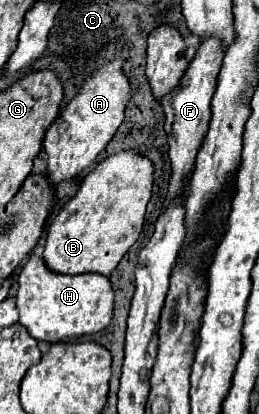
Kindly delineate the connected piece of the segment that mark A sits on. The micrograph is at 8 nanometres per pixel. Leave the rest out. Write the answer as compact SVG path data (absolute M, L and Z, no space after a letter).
M108 61L104 67L90 73L80 87L78 95L66 105L66 109L50 125L44 137L44 151L48 161L48 177L52 185L78 177L86 167L94 163L100 151L114 137L116 129L124 121L126 103L130 101L130 83L122 73L122 61Z

